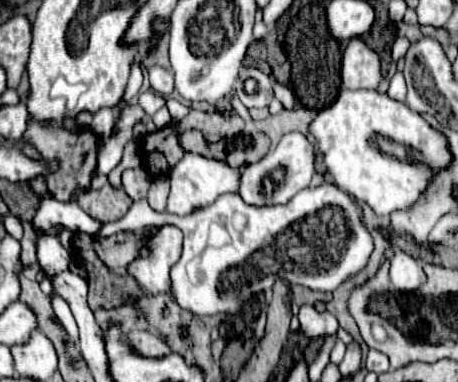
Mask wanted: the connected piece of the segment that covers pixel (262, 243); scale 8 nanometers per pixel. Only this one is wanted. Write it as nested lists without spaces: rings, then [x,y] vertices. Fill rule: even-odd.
[[[333,184],[305,188],[285,206],[255,208],[245,204],[239,194],[223,194],[205,210],[197,210],[185,218],[159,214],[149,208],[147,200],[135,200],[121,220],[103,224],[97,236],[107,238],[125,230],[135,232],[141,226],[161,222],[173,222],[185,234],[181,260],[171,270],[171,294],[181,308],[197,316],[217,312],[237,314],[245,300],[273,288],[275,280],[333,292],[345,278],[357,274],[373,252],[371,234],[361,224],[359,208]],[[325,208],[335,208],[341,214],[325,214],[323,220],[321,214]],[[323,226],[325,234],[319,234]]]

